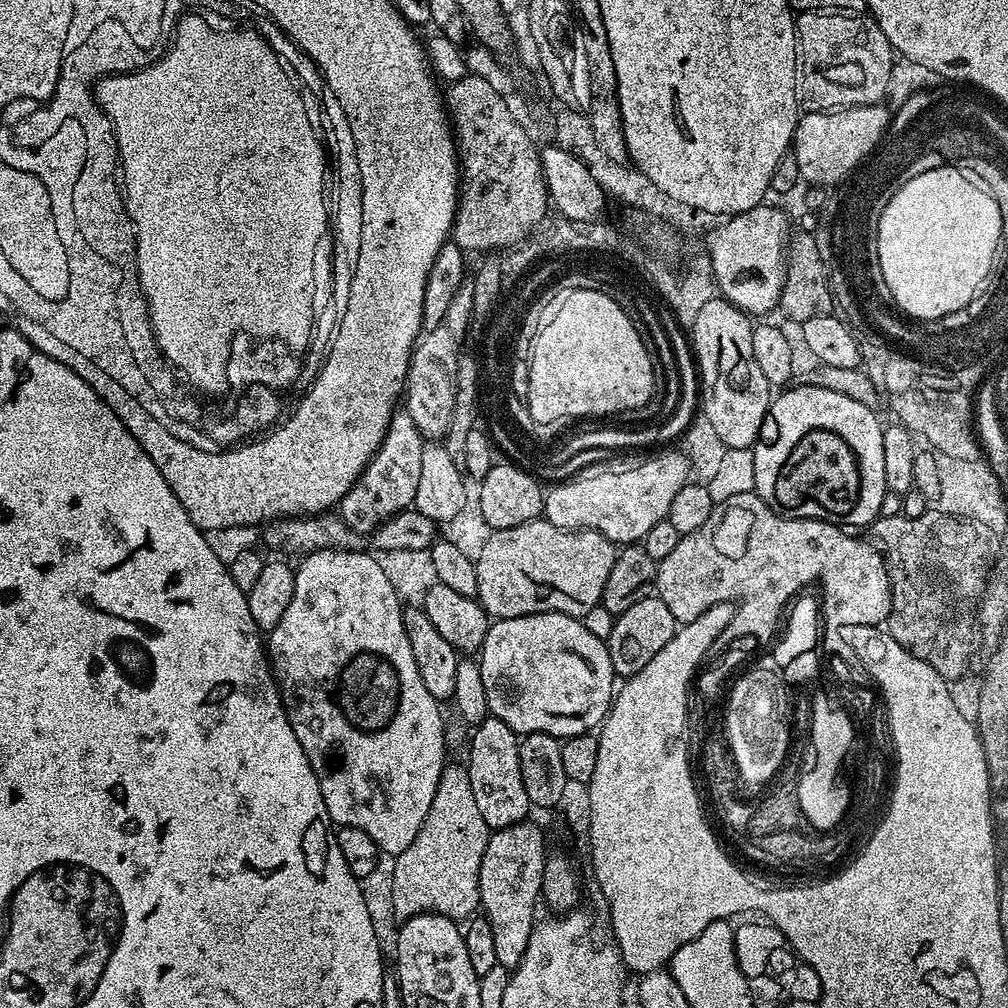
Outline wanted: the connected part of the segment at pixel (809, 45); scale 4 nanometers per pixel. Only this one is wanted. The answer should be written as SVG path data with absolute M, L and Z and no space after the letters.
M843 10L801 12L796 16L796 46L798 88L807 111L853 108L885 99L894 49L871 15Z

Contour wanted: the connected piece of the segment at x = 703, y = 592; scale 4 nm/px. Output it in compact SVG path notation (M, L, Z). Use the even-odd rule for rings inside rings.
M755 491L739 493L728 501L717 503L701 528L681 536L673 552L658 561L654 592L662 602L666 602L677 625L694 622L694 618L698 618L698 614L706 614L710 606L735 604L739 619L744 619L745 634L756 640L771 641L777 635L782 617L793 599L809 587L807 584L821 580L824 583L822 624L825 629L843 630L846 626L871 624L880 626L887 621L892 609L888 566L884 563L883 551L875 543L867 544L856 536L859 535L829 520L799 520L793 516L782 516Z

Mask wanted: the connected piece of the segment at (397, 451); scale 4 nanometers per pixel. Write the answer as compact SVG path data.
M407 410L395 413L385 434L384 441L377 446L376 453L369 458L360 476L350 486L338 505L340 519L350 526L350 530L361 534L371 534L378 526L394 518L399 512L409 511L418 493L418 478L421 477L422 452L426 437L414 426Z

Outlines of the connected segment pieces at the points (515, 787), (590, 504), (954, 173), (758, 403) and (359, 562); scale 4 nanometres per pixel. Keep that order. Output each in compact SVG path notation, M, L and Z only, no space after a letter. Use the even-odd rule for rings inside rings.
M487 715L471 729L466 767L470 774L470 790L474 790L474 803L490 830L514 826L530 812L526 786L522 786L522 766L518 762L521 737L506 722Z
M683 451L652 456L645 464L624 468L621 472L592 470L569 479L569 484L548 488L544 498L543 519L559 528L589 528L617 546L643 541L654 522L667 520L674 494L689 483L690 461Z
M947 166L911 176L896 191L894 198L886 202L886 210L882 210L878 222L878 262L881 263L883 287L905 312L905 317L913 316L912 320L919 322L961 311L983 288L986 274L1000 248L1000 232L1005 220L1000 214L999 202L991 195L991 191L985 190L961 169Z
M713 298L702 306L694 326L690 329L692 351L698 365L698 375L702 385L702 413L709 418L718 438L727 448L751 449L760 437L760 427L768 413L770 385L761 367L755 362L754 345L751 341L754 324L749 313L735 308L729 300Z
M327 548L307 553L301 560L304 561L298 564L294 578L294 598L290 598L290 606L286 606L278 626L274 626L274 630L266 636L266 655L272 675L280 689L280 700L284 704L284 713L288 716L294 735L298 737L298 742L302 742L306 758L310 758L310 766L322 790L322 802L326 802L326 810L333 825L366 830L366 834L374 838L385 857L395 858L402 854L402 850L406 850L406 846L410 846L410 842L414 842L418 830L422 830L422 822L426 822L426 814L430 814L430 802L434 802L434 790L438 790L440 775L446 763L444 716L440 713L442 704L434 698L434 694L430 694L430 690L426 690L426 685L418 674L414 650L410 650L410 642L406 639L404 608L400 596L390 586L384 571L369 553L364 550L347 552L341 548Z

